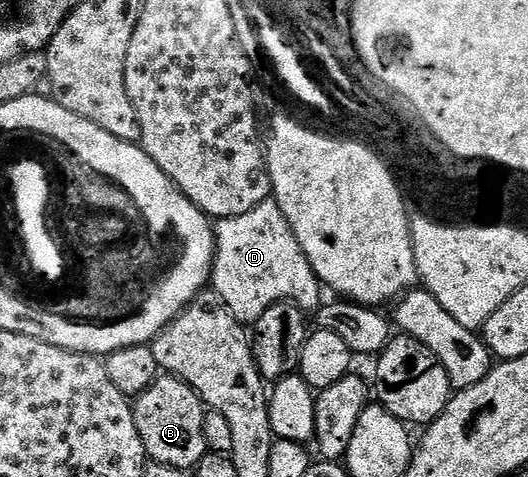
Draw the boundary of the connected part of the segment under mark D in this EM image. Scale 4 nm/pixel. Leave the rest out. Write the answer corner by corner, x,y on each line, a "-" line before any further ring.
264,200
259,206
255,206
255,210
247,210
247,214
216,221
215,235
217,249
213,251
211,288
217,299
225,303
227,310
231,310
231,314
239,323
246,326
256,325
263,310
267,310
272,304
292,302
302,310
316,310
321,307
323,285
318,280
307,254
303,254
303,246
299,246
276,200

